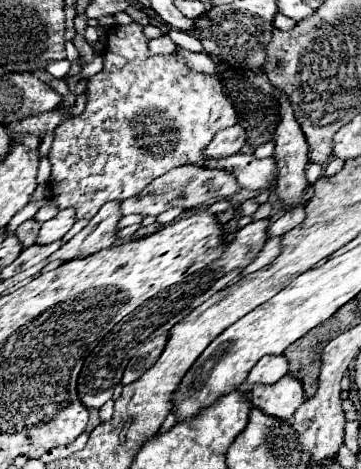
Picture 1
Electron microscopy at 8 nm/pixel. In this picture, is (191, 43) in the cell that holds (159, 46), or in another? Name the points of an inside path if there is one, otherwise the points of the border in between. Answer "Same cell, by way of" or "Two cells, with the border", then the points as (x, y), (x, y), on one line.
Two cells, with the border (167, 36), (171, 37), (171, 40), (173, 40), (173, 42), (176, 44), (176, 47)

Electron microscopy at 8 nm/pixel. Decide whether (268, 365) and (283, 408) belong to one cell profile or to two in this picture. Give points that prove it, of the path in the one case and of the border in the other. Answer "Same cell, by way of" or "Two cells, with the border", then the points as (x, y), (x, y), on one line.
Two cells, with the border (250, 387), (252, 385), (257, 384), (275, 384), (275, 382), (278, 382), (279, 380), (281, 380), (281, 378), (283, 378), (283, 376), (287, 375)

